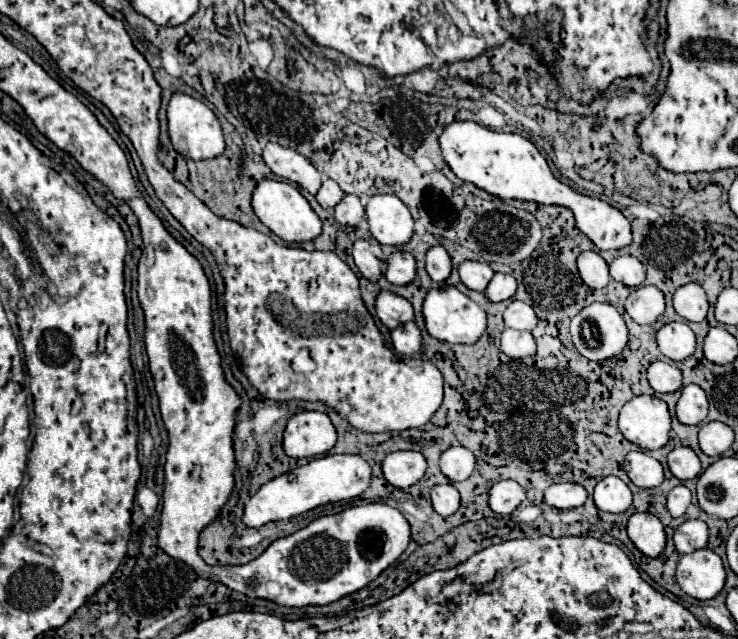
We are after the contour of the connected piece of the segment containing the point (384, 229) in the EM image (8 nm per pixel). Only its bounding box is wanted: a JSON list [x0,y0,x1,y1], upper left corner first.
[365,194,413,246]

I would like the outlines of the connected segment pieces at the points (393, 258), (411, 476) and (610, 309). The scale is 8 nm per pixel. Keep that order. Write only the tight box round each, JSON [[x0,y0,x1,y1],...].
[[385,252,415,286],[381,452,427,488],[571,302,627,360]]

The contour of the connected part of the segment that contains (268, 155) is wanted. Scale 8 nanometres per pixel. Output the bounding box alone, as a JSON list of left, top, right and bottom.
[263,142,321,194]

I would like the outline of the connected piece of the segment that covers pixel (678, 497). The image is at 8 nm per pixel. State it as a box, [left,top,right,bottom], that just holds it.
[667,484,691,516]

